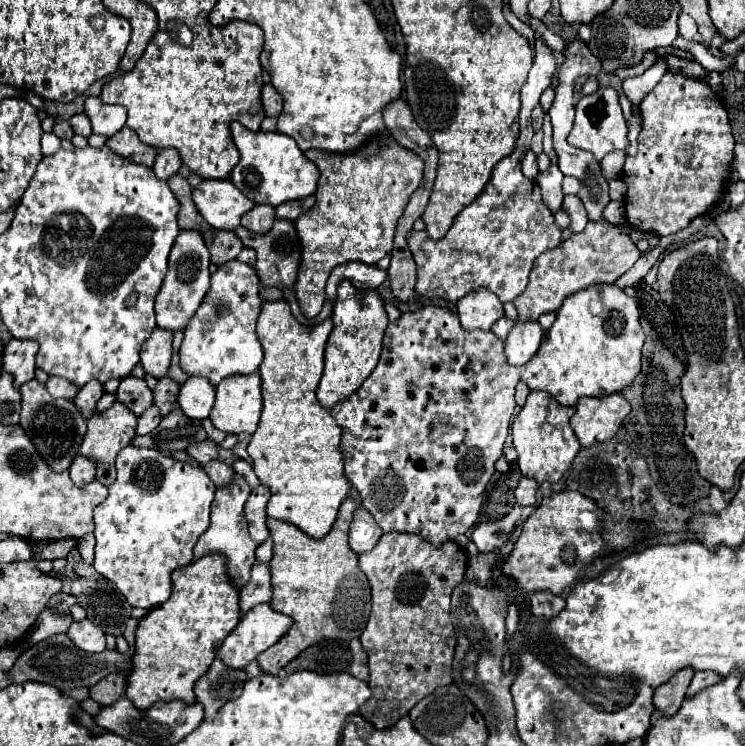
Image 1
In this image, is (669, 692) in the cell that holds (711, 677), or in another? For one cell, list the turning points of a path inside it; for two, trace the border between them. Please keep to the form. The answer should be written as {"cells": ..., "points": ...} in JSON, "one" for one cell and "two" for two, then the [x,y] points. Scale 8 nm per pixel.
{"cells":"two","points":[[686,699],[686,693],[689,689],[690,681],[693,679],[693,676],[695,675],[695,671]]}

